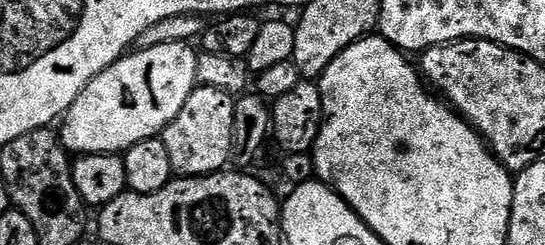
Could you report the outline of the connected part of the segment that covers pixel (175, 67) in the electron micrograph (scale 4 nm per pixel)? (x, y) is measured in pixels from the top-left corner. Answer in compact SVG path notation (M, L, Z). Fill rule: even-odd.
M171 42L170 44L158 44L154 48L146 48L145 50L137 49L136 54L133 52L125 53L123 58L120 58L110 68L106 68L98 76L94 76L90 80L90 84L80 93L78 100L74 100L74 104L68 109L68 113L63 115L62 123L64 127L59 127L58 133L60 141L63 142L66 149L73 155L81 154L119 154L123 155L124 151L128 150L134 144L138 144L147 138L155 138L164 129L166 129L172 121L178 116L178 112L182 112L182 108L186 104L186 100L196 89L198 83L196 80L196 55L197 51L186 42Z

